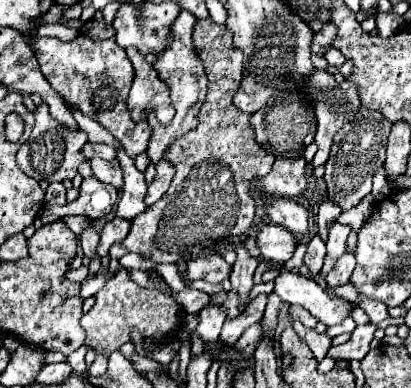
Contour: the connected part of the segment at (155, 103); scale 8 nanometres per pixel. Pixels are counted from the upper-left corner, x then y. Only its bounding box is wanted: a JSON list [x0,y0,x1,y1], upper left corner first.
[127,47,175,125]

